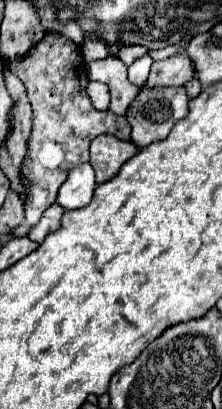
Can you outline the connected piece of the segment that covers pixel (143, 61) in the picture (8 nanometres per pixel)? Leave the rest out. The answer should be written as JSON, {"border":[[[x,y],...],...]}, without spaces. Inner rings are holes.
{"border":[[[149,54],[137,58],[137,60],[129,66],[129,82],[141,88],[141,86],[145,84],[145,78],[147,78],[147,74],[149,74],[151,64],[153,64],[153,58],[151,58]]]}

